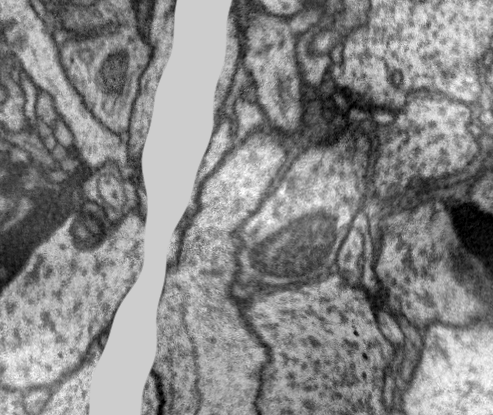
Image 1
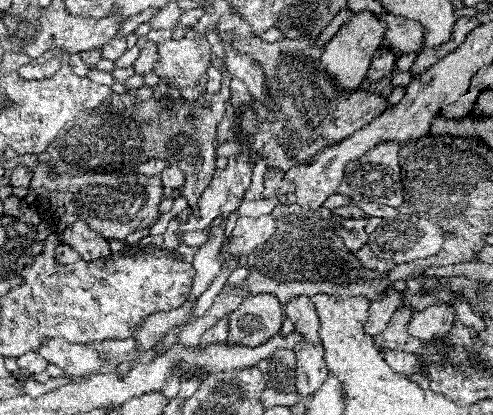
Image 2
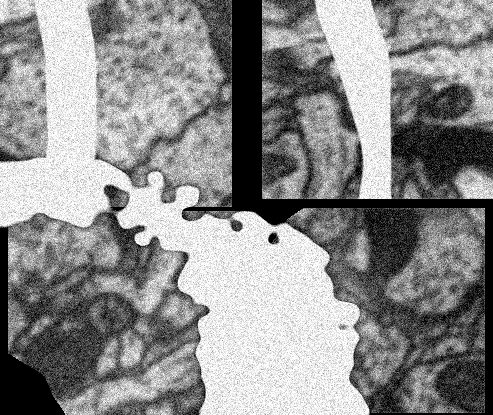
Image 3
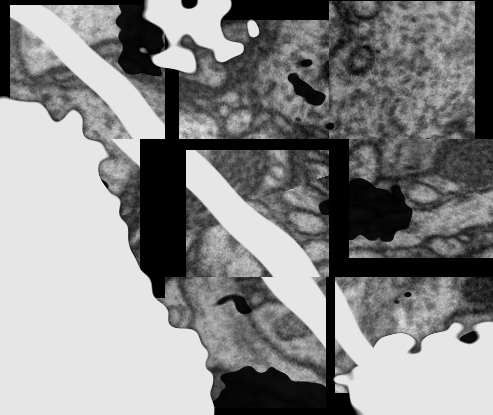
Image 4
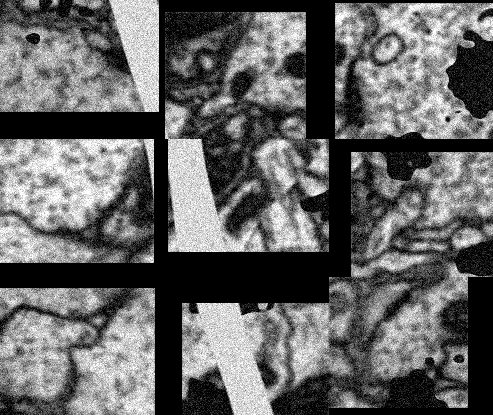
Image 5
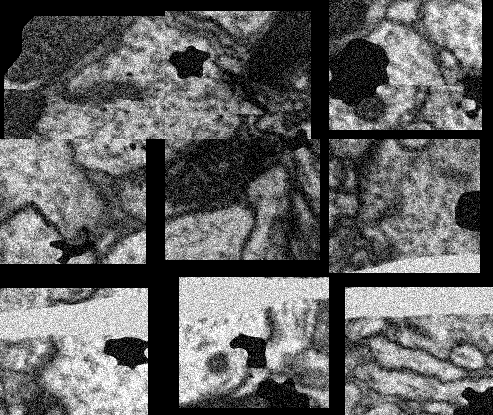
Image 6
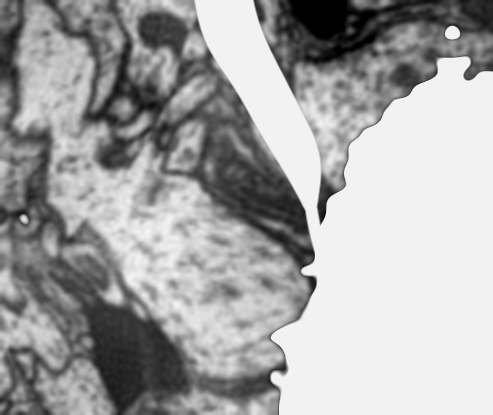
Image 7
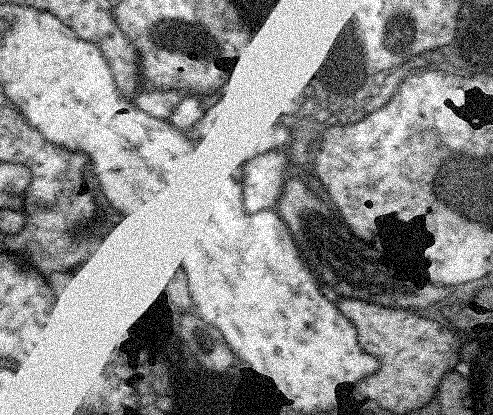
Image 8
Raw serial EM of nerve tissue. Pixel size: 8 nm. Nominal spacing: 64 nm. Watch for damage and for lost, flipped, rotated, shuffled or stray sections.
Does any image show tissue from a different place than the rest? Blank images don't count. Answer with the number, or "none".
2

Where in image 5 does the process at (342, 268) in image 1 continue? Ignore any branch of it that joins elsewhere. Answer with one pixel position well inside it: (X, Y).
(276, 64)

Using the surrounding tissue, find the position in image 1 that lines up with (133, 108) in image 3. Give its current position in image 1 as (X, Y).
(308, 353)

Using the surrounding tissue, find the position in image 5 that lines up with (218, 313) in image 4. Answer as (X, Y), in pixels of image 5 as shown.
(312, 328)

